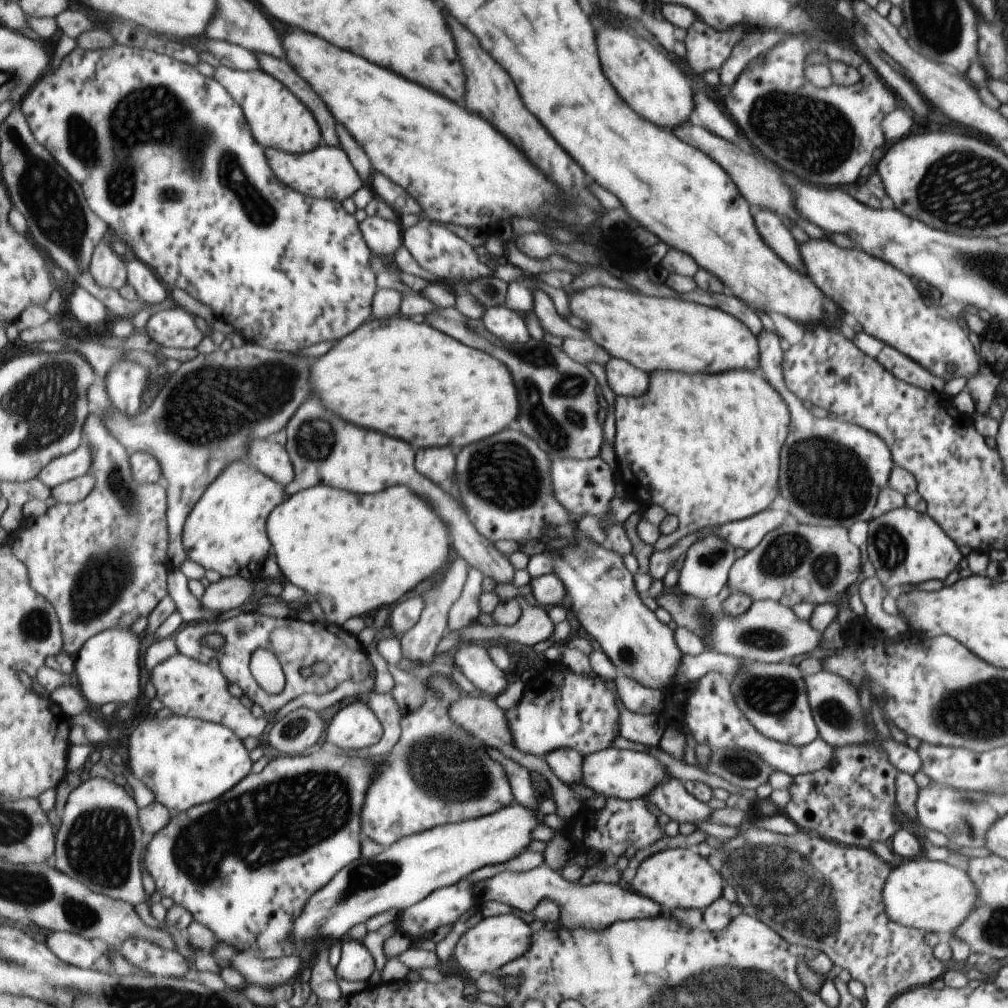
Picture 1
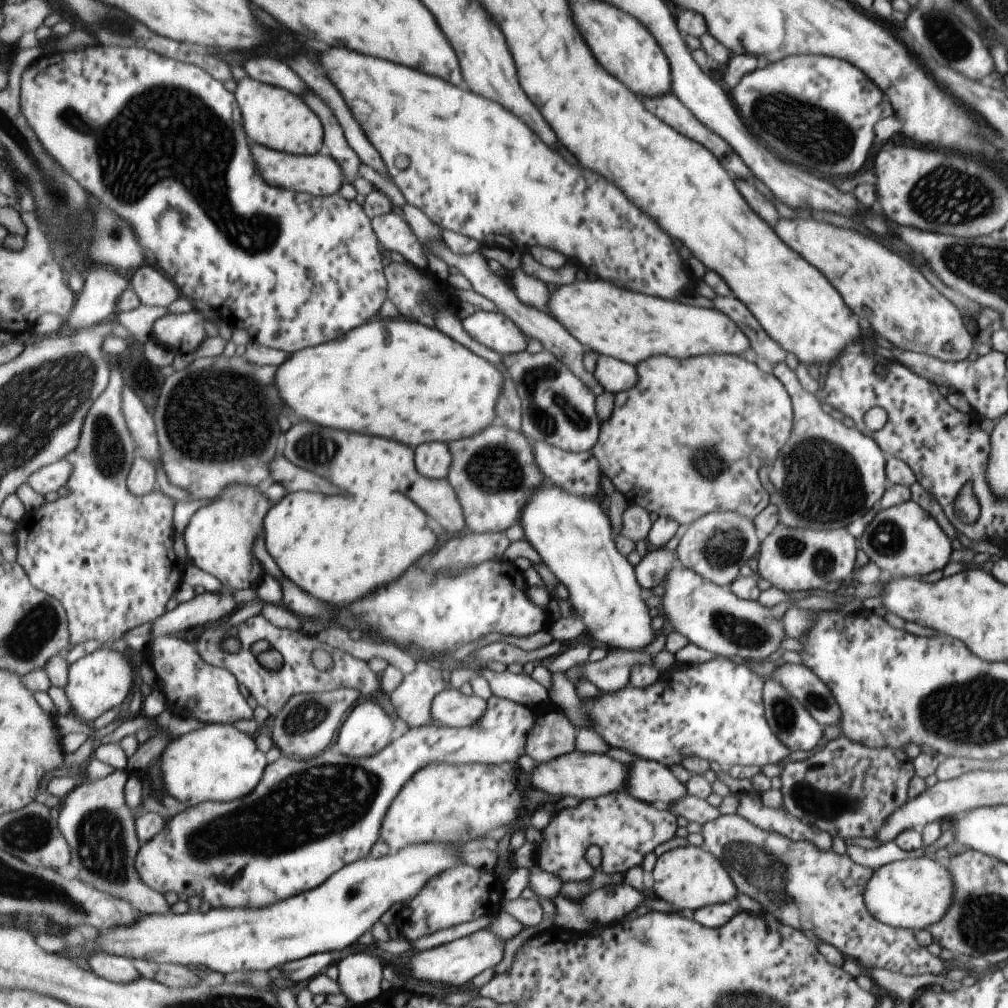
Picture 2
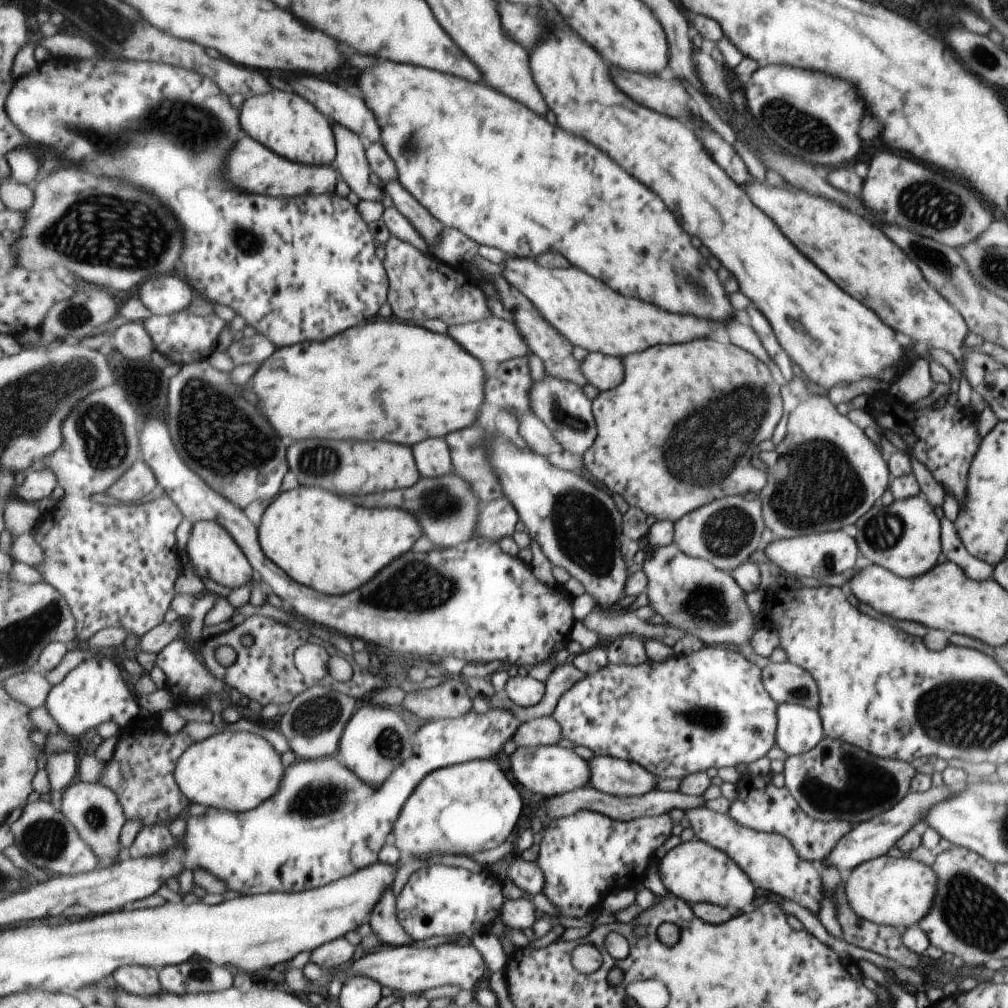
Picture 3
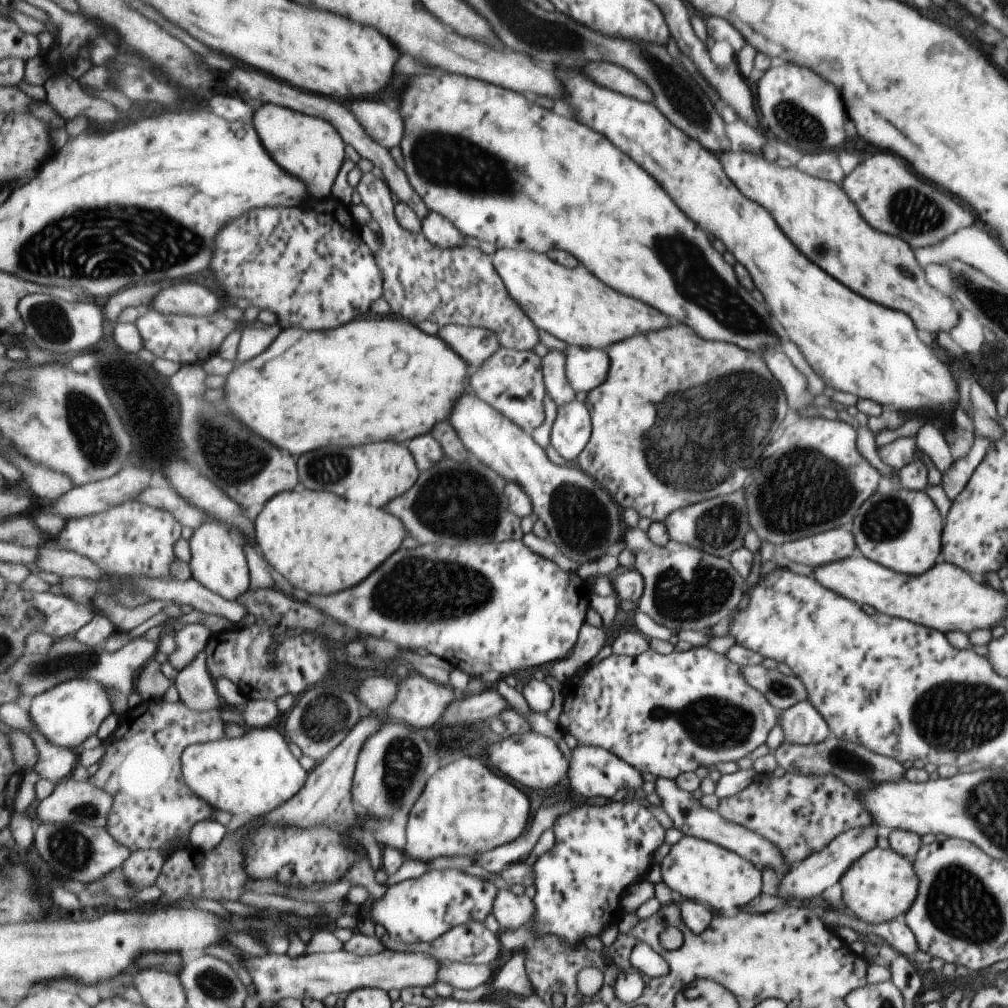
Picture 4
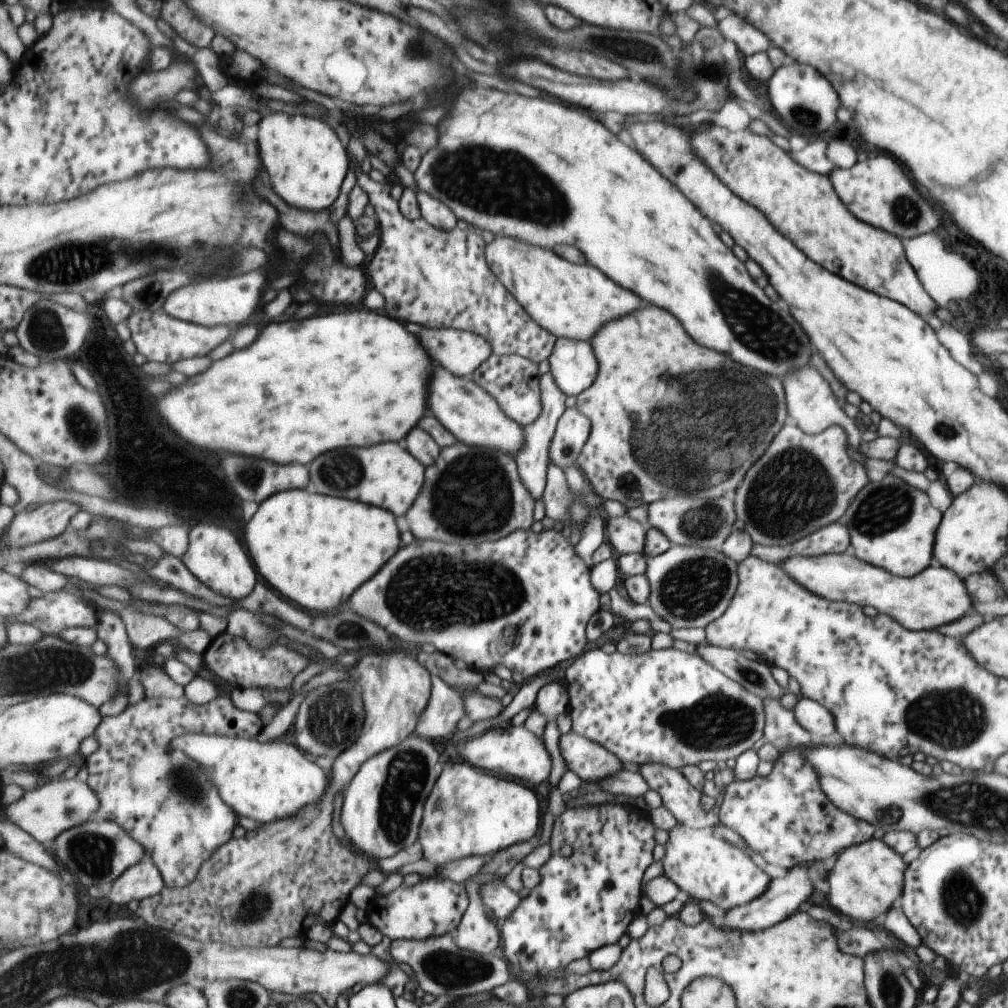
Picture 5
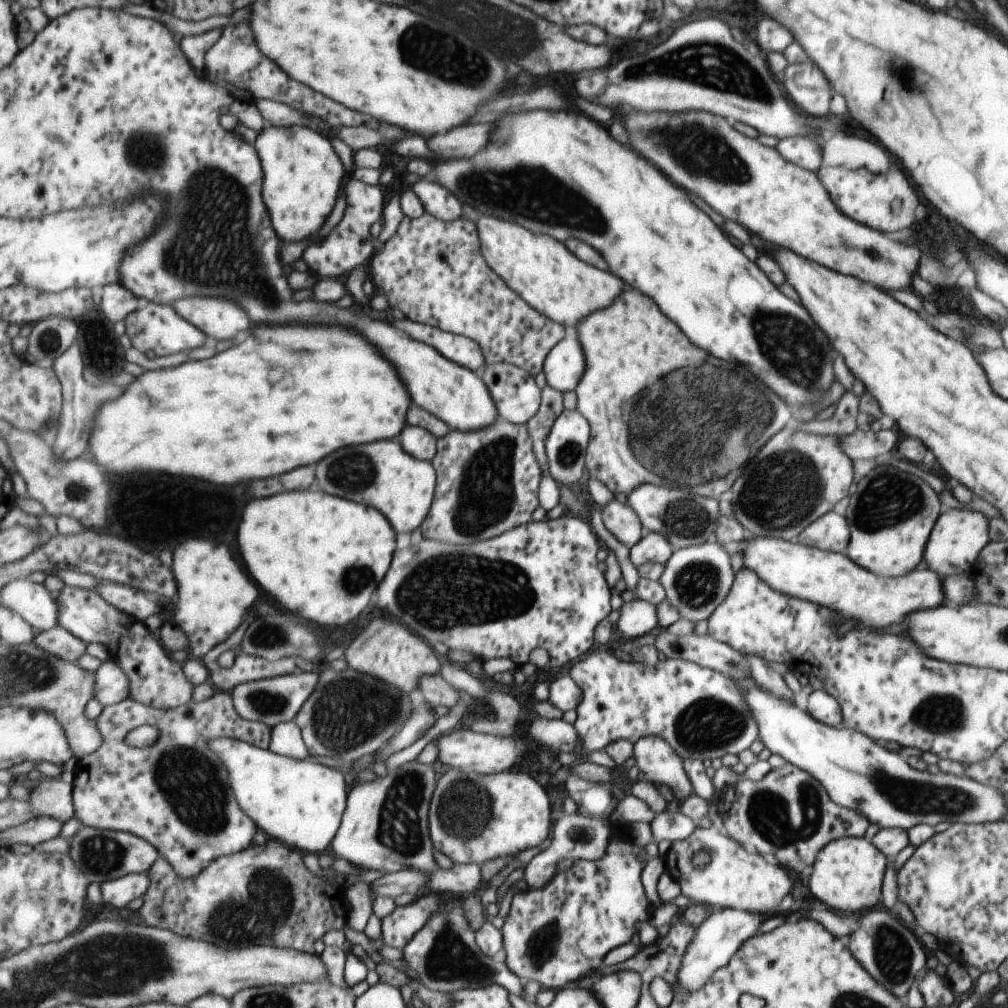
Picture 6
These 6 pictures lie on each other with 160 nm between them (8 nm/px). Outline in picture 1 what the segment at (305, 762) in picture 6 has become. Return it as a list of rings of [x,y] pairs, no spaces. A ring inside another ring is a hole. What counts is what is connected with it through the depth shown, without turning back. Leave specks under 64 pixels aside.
[[[157,714],[144,718],[129,735],[128,762],[127,768],[153,792],[155,801],[161,802],[173,814],[218,799],[247,778],[253,766],[251,754],[232,728],[185,715],[158,719]]]

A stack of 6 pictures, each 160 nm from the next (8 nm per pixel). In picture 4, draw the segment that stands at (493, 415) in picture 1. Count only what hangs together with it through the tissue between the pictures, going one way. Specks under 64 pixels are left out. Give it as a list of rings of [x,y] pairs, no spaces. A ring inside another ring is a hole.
[[[361,318],[355,320],[347,326],[341,326],[337,330],[329,330],[329,332],[305,332],[305,330],[283,330],[281,336],[275,340],[275,344],[261,354],[259,358],[245,362],[241,368],[235,365],[235,368],[227,377],[227,406],[229,410],[243,422],[247,424],[253,432],[257,432],[259,436],[273,440],[273,444],[277,444],[279,448],[289,450],[295,456],[307,454],[311,450],[317,450],[321,446],[363,446],[363,444],[371,444],[377,440],[397,440],[397,442],[407,442],[413,440],[415,436],[423,436],[433,431],[433,426],[437,422],[449,420],[454,411],[456,403],[466,394],[470,384],[472,371],[468,366],[468,362],[453,350],[447,342],[443,342],[440,336],[429,336],[423,330],[419,330],[417,326],[403,322],[403,320],[395,320],[395,318]]]

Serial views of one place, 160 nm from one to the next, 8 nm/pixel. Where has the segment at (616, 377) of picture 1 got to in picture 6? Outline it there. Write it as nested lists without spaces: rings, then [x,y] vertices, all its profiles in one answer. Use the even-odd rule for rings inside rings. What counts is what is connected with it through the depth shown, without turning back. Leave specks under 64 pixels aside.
[[[571,330],[544,362],[547,384],[562,393],[575,391],[584,378],[585,370],[584,346],[577,331]]]

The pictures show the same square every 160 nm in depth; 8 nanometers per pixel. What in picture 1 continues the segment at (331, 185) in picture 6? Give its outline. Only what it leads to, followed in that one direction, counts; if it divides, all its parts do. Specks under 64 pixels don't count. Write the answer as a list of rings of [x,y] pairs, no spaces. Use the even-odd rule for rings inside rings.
[[[220,64],[214,69],[214,79],[235,97],[252,126],[253,134],[265,148],[273,147],[288,153],[311,152],[324,144],[321,128],[311,110],[279,80],[265,72],[234,69]]]

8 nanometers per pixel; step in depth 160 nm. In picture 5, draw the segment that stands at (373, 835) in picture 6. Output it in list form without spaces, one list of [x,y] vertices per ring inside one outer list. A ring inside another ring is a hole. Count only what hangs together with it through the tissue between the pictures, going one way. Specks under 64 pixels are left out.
[[[413,732],[402,743],[388,748],[361,765],[357,776],[345,790],[341,807],[341,824],[345,830],[345,841],[357,852],[361,852],[374,861],[399,854],[405,846],[417,842],[424,820],[424,806],[439,780],[441,754],[429,739]],[[503,880],[486,884],[480,892],[483,906],[492,910],[499,924],[505,922],[520,907],[521,896]]]

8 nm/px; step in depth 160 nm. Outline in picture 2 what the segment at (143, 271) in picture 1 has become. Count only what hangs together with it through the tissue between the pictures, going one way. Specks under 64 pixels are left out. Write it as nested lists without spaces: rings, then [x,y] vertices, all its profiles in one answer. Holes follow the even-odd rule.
[[[151,264],[138,268],[130,280],[143,305],[166,308],[181,297],[179,288]]]

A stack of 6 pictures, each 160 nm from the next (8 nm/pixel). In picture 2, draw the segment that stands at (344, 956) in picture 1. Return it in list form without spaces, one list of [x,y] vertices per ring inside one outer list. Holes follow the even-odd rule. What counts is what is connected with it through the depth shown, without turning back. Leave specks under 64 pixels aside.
[[[357,952],[347,955],[338,964],[339,977],[343,994],[353,1006],[379,1000],[383,990],[383,961],[369,952]]]

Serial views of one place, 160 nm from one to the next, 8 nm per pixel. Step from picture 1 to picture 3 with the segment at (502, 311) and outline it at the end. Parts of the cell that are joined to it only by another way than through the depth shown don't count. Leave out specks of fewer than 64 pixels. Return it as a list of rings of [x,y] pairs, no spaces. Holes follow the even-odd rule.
[[[494,315],[486,318],[485,321],[473,321],[455,327],[450,326],[448,332],[463,348],[482,360],[488,375],[493,375],[498,366],[505,361],[527,356],[531,351],[528,342],[513,321],[497,318]]]

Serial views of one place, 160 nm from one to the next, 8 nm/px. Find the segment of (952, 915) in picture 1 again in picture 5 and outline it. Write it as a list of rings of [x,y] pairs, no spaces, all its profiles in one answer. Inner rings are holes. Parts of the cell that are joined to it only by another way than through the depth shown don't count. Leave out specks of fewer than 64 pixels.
[[[871,838],[855,846],[850,846],[836,855],[826,876],[827,886],[829,886],[829,890],[825,894],[826,898],[837,912],[847,916],[850,920],[873,921],[873,918],[877,918],[879,914],[883,916],[889,912],[889,906],[895,902],[895,898],[899,894],[902,894],[906,868],[907,865],[901,859],[901,854],[889,848],[883,840]]]

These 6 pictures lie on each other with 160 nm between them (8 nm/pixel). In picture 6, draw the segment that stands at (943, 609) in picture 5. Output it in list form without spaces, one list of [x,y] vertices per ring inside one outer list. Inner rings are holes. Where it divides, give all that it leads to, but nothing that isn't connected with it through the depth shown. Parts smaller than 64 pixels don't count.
[[[755,537],[740,552],[742,566],[756,572],[776,591],[827,607],[843,620],[857,618],[859,624],[867,626],[899,624],[912,613],[941,607],[945,600],[941,578],[928,568],[900,577],[882,577],[861,568],[847,555],[773,537]]]

